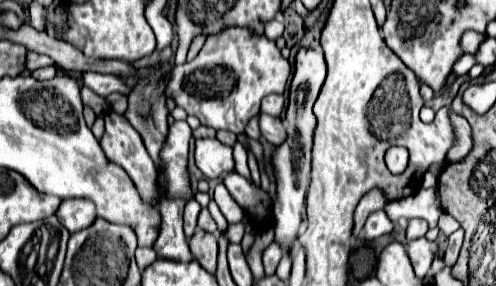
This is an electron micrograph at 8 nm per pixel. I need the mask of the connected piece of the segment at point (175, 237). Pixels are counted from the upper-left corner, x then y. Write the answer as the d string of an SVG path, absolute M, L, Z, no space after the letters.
M162 196L158 212L160 212L160 236L154 244L154 250L160 258L190 262L192 254L188 248L188 240L182 230L182 212L186 206L186 198L168 198Z

